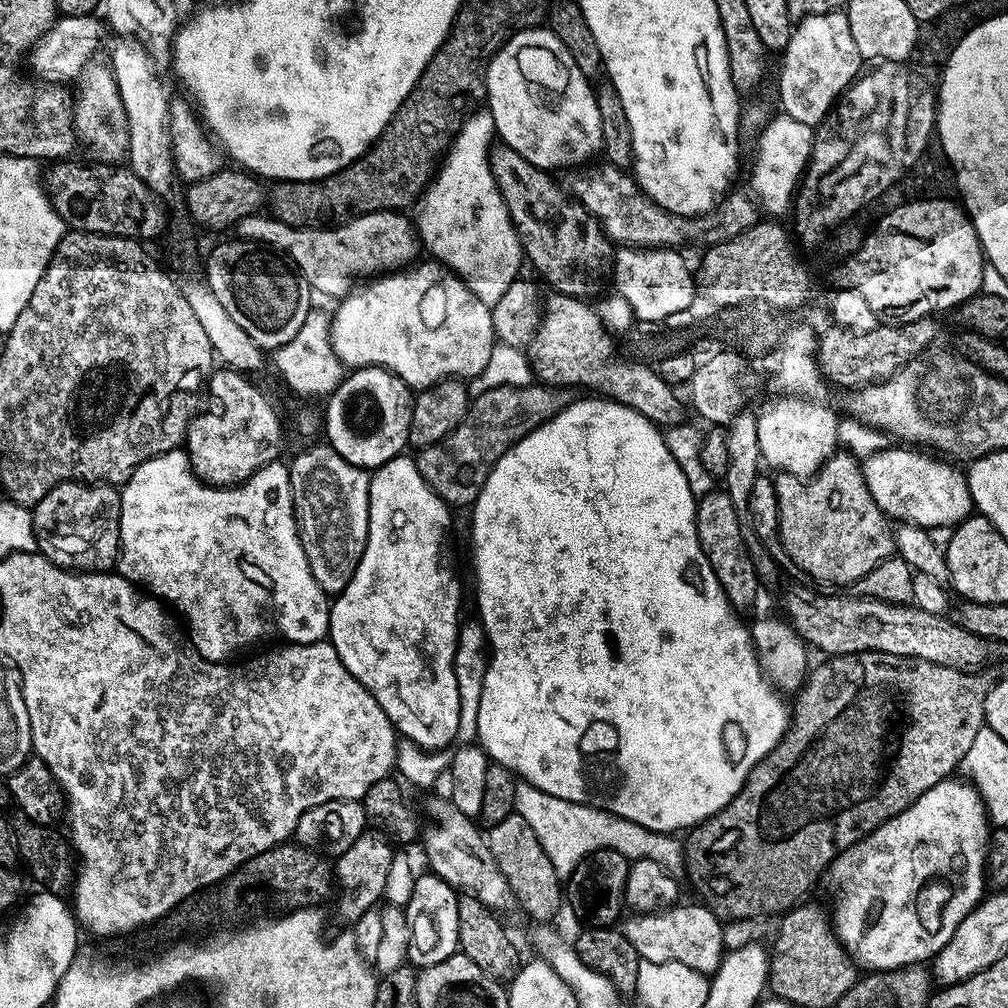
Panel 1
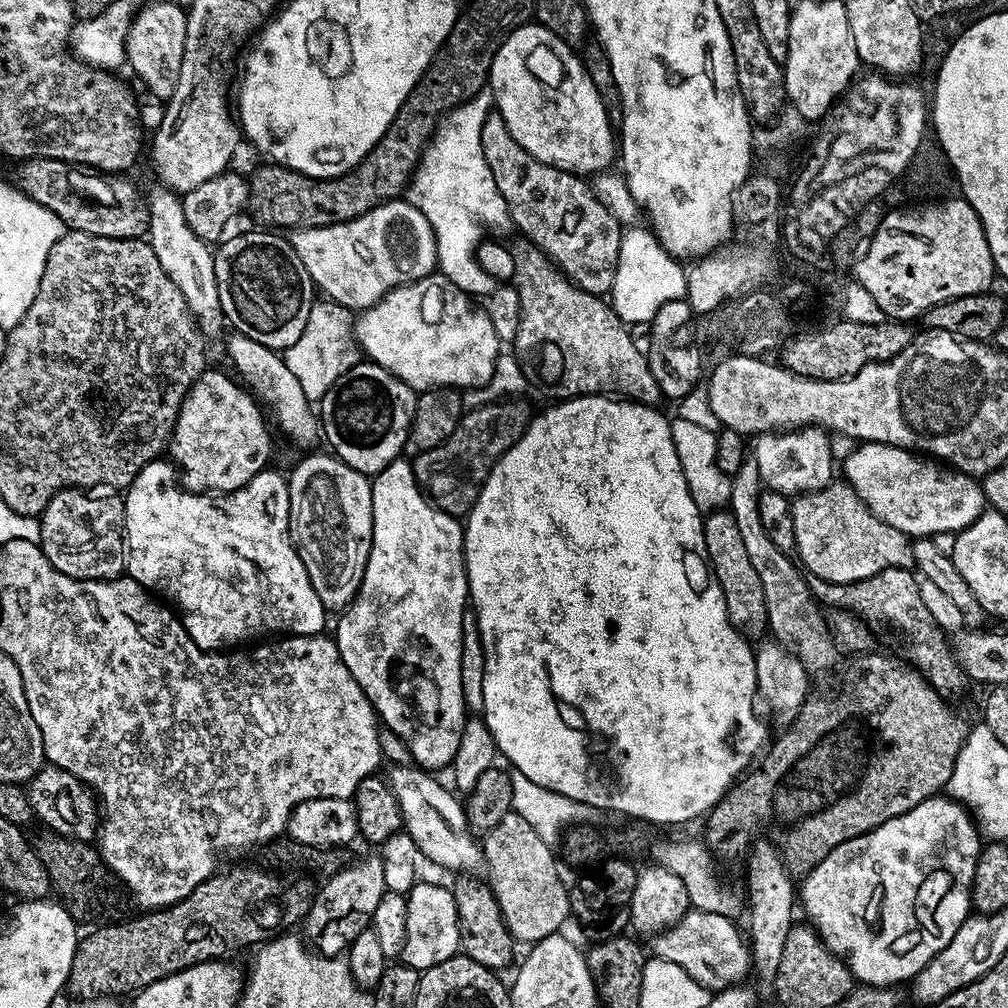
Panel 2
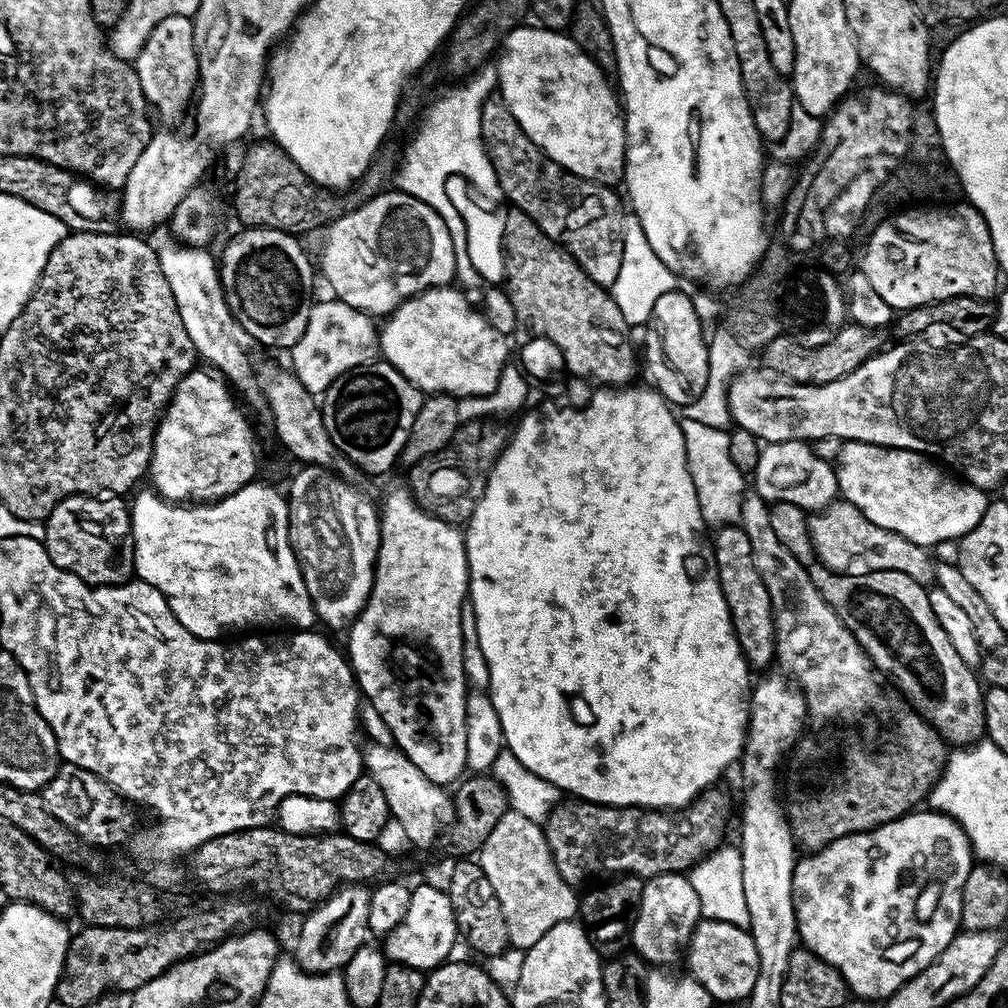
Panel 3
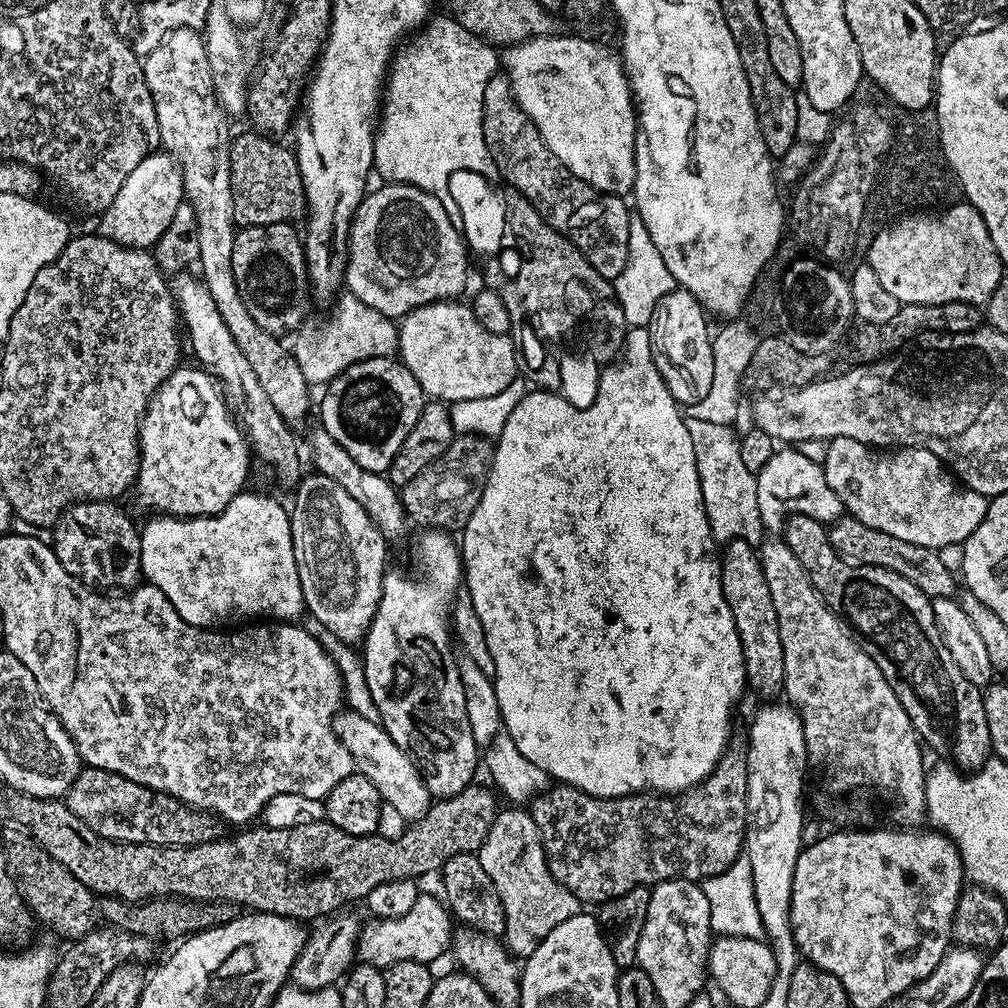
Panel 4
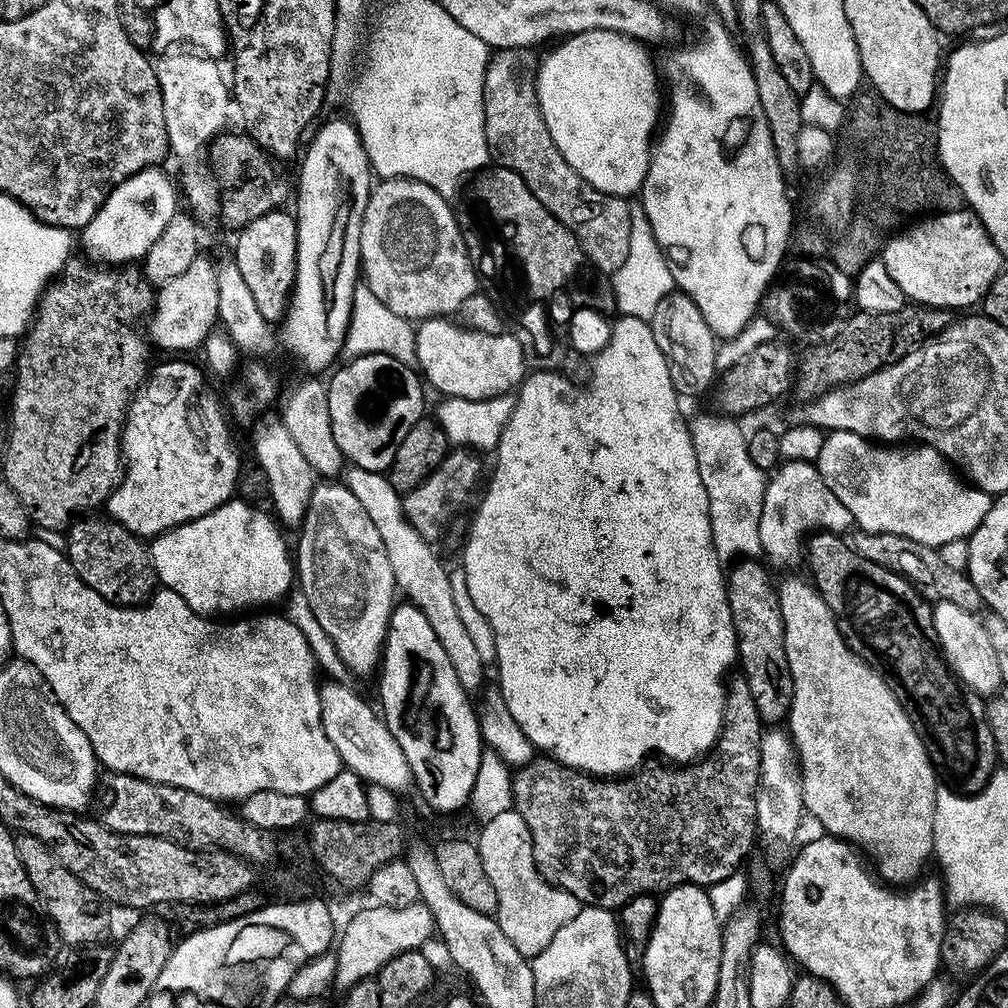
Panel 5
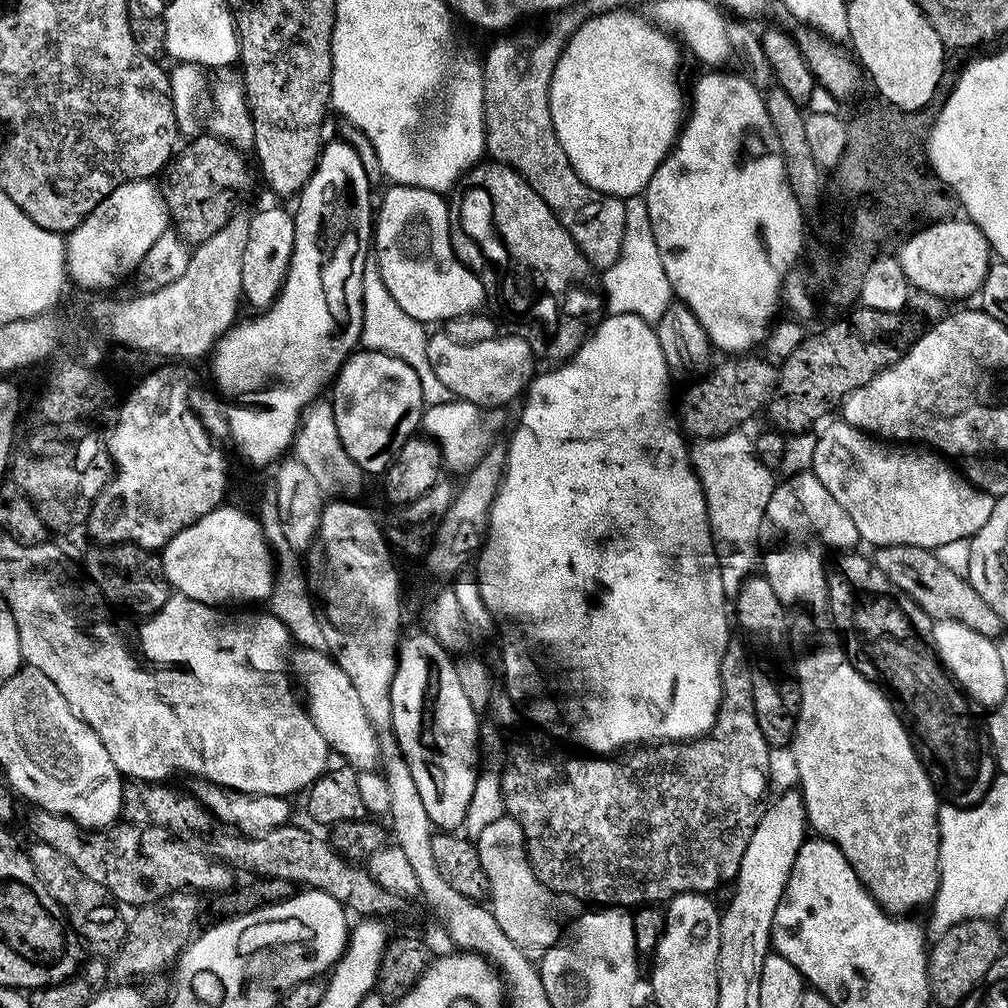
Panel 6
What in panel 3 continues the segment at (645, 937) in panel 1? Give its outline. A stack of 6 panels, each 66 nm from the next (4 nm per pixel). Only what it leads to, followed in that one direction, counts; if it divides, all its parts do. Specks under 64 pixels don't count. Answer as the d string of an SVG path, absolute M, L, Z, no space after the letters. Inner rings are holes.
M701 919L700 925L694 930L694 934L688 940L686 960L688 956L688 968L691 978L705 987L712 996L713 1001L740 1000L747 1001L748 996L754 990L754 982L758 982L758 946L754 946L754 938L747 928L731 925L730 922Z

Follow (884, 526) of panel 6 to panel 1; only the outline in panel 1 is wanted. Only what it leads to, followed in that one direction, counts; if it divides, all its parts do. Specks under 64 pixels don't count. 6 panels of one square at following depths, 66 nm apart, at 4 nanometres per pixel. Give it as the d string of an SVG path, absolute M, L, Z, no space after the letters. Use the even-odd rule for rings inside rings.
M889 446L881 452L875 452L873 456L863 457L862 460L866 486L885 516L896 522L931 529L955 526L973 515L967 475L961 469L959 472L955 463L912 446L896 447L900 448Z

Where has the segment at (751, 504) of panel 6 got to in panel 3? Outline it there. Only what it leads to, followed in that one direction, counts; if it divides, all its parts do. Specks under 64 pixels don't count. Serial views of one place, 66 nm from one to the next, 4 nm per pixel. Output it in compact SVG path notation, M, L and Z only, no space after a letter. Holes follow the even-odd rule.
M691 418L680 420L682 438L686 442L686 458L694 490L698 494L698 506L709 529L725 528L728 524L739 524L742 502L746 495L744 480L746 473L734 466L730 458L730 435L725 429L714 429Z

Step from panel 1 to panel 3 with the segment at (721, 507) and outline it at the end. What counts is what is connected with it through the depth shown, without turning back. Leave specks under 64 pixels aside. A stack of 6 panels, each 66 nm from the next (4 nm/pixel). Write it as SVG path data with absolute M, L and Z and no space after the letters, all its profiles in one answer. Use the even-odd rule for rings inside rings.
M728 524L725 528L715 529L710 543L718 582L744 657L753 669L767 669L767 664L776 660L776 614L772 610L770 594L766 594L766 582L762 582L762 574L758 574L758 566L754 566L750 538L746 538L746 530L740 524Z

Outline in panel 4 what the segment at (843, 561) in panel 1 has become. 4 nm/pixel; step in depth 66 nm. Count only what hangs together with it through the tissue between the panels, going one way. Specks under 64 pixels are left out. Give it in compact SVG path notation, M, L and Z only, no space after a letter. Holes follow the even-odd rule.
M847 514L828 528L828 540L841 558L853 564L869 564L894 570L914 582L914 586L918 586L918 590L922 590L930 598L952 598L957 595L957 577L942 566L935 548L918 546L914 542L902 542L902 538L894 538L894 534L882 534L882 530L874 530Z

